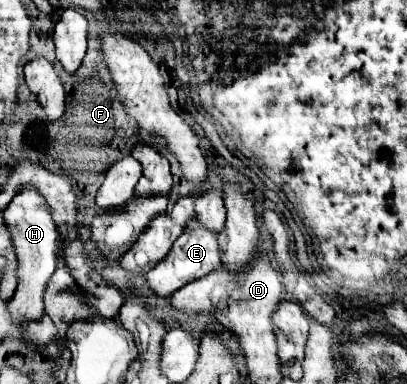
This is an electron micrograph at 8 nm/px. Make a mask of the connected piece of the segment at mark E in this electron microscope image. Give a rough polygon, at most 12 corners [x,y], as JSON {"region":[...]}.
{"region":[[196,218],[148,274],[168,296],[220,266],[216,234]]}

